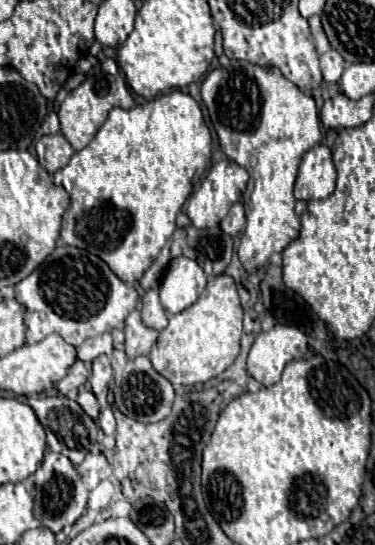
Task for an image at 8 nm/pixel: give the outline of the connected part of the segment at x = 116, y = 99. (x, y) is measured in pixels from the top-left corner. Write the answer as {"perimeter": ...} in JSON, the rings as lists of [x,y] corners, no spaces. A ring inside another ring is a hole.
{"perimeter":[[[97,74],[97,76],[89,76],[83,84],[79,84],[59,106],[59,122],[61,122],[61,134],[65,136],[65,140],[73,146],[73,150],[83,150],[93,136],[97,134],[97,130],[101,128],[101,124],[105,122],[109,110],[113,108],[133,108],[133,96],[125,84],[125,78],[121,74],[117,76],[109,76],[109,74]]]}

